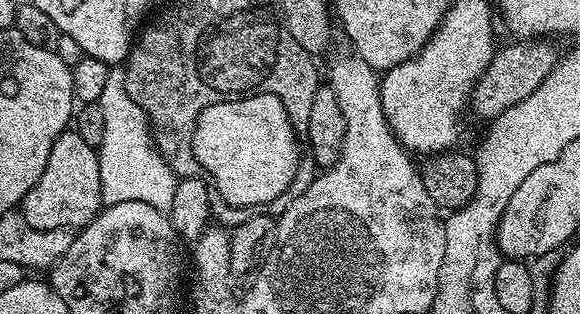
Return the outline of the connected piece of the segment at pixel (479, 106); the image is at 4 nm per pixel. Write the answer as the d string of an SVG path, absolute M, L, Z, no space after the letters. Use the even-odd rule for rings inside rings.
M528 39L523 43L516 43L520 45L508 45L505 49L504 46L497 48L493 53L486 71L472 88L470 98L470 109L472 105L473 111L484 120L484 123L493 121L496 116L509 110L516 103L529 98L550 75L558 62L558 54L556 55L555 47L547 43L549 42L544 39Z

